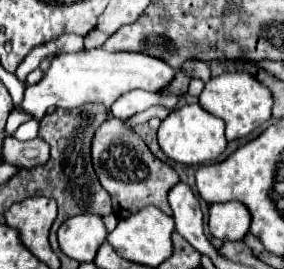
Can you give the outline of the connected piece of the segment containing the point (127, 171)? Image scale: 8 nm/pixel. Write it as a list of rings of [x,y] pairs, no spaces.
[[[110,117],[96,131],[94,141],[92,141],[92,163],[94,163],[96,175],[102,183],[102,187],[112,197],[114,215],[118,219],[130,217],[146,205],[156,205],[166,215],[170,215],[170,205],[168,205],[166,195],[180,181],[178,173],[172,167],[168,167],[166,163],[162,163],[160,159],[156,159],[150,153],[150,149],[146,147],[146,143],[142,141],[142,137],[138,133],[134,133],[132,127],[126,125],[126,121]]]

